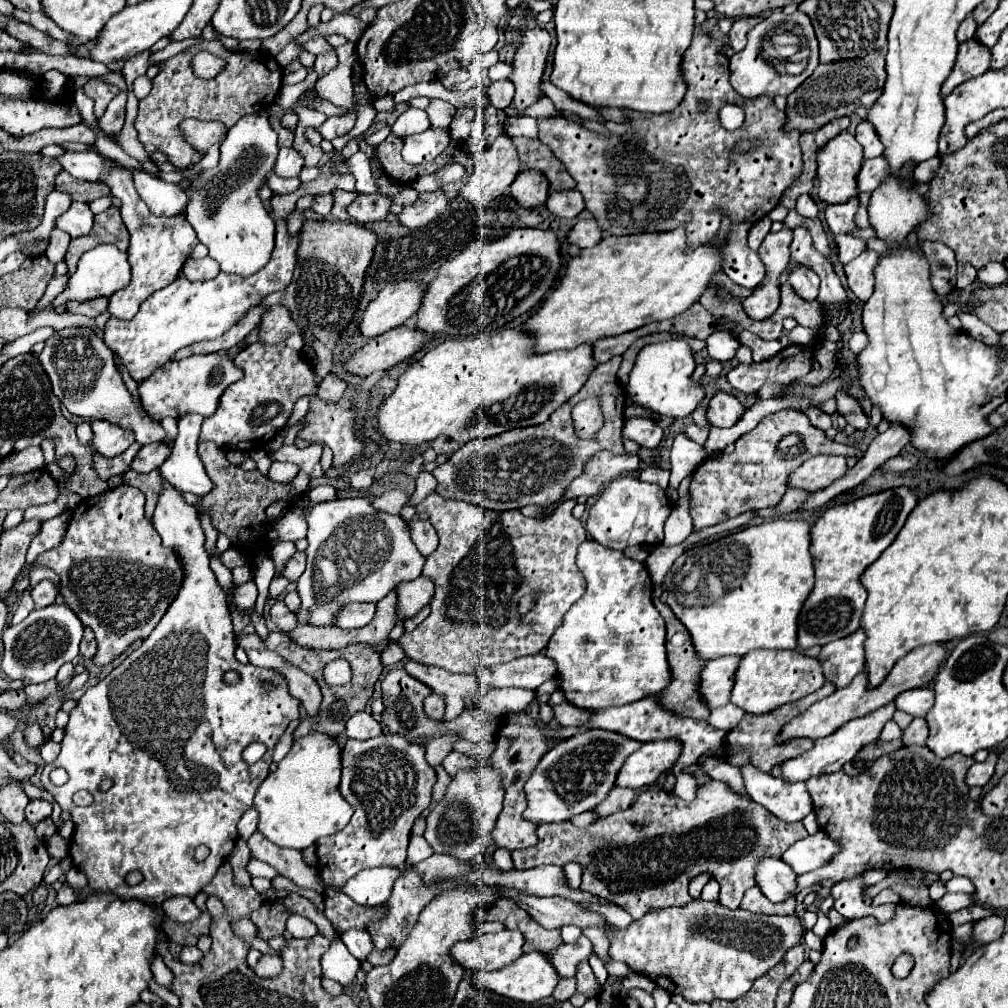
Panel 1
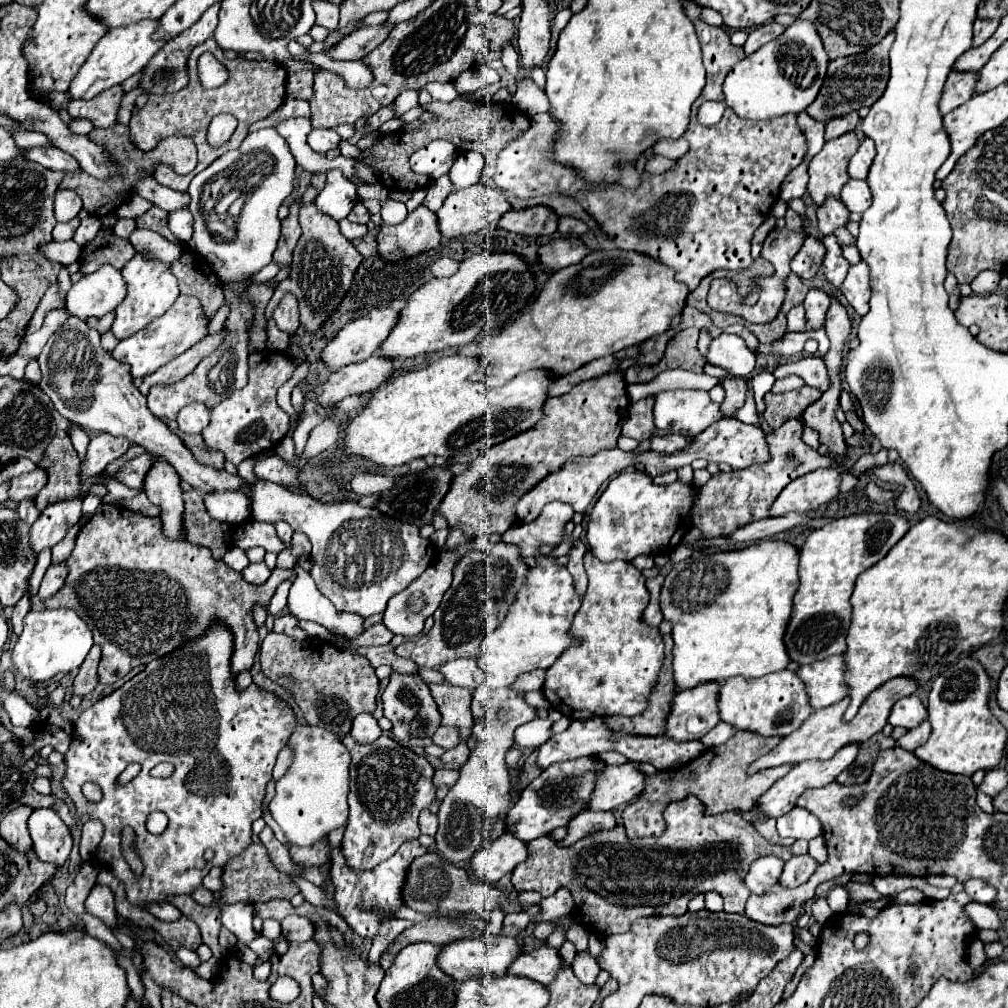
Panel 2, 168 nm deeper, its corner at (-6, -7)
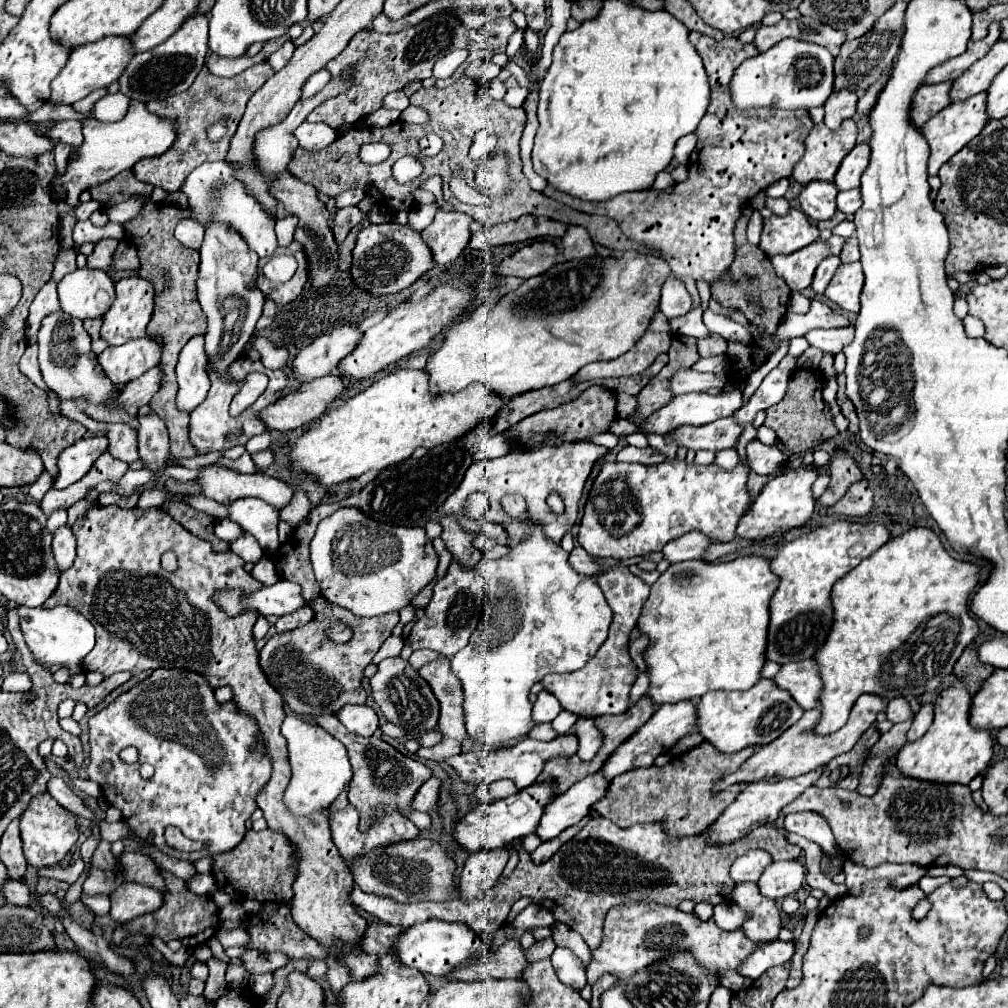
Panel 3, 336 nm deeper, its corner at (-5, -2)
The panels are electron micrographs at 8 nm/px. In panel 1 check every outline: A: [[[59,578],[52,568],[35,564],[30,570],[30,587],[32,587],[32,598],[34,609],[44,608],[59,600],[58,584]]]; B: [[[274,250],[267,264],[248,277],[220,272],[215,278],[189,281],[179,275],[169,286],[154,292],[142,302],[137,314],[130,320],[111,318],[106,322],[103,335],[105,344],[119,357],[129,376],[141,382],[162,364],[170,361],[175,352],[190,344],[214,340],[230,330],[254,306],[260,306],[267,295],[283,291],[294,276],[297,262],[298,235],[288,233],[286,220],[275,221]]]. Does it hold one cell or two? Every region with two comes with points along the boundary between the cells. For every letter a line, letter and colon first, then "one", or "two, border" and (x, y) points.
A: two, border (57, 585), (51, 579), (45, 578), (32, 587)
B: one

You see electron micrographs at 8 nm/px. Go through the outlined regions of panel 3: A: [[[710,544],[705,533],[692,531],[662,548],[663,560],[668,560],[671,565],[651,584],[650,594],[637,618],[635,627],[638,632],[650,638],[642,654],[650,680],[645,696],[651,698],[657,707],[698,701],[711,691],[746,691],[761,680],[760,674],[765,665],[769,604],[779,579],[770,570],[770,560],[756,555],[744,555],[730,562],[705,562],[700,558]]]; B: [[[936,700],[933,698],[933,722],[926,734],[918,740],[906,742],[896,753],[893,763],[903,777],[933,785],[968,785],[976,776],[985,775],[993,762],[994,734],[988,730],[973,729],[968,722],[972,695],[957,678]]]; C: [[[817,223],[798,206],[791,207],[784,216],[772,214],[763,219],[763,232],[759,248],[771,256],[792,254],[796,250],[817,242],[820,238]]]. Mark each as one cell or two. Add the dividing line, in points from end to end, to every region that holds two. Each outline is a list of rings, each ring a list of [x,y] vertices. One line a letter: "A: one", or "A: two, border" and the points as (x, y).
A: two, border (699, 559), (678, 561), (671, 565)
B: one
C: one

